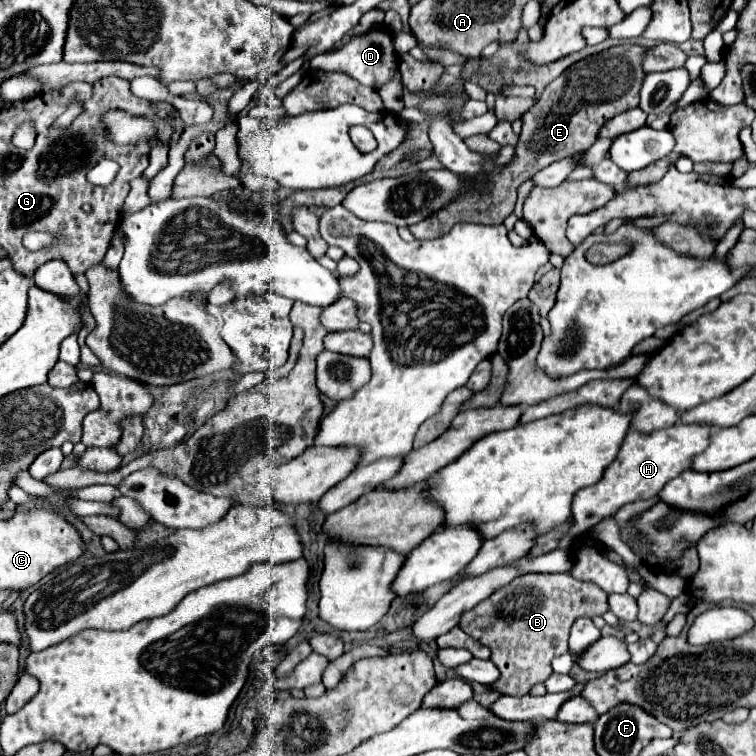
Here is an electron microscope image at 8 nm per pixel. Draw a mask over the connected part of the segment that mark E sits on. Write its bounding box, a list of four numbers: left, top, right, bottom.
[409,44,645,240]

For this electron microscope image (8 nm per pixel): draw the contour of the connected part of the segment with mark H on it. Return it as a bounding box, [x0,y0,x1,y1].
[573,424,711,534]

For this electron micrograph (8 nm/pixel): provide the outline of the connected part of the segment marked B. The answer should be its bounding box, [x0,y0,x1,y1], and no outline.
[459,572,609,696]

